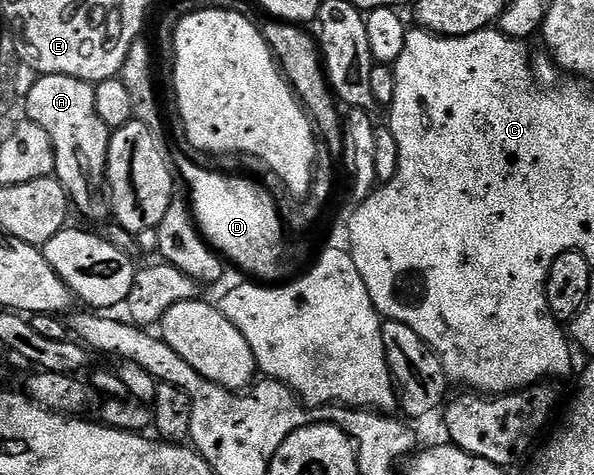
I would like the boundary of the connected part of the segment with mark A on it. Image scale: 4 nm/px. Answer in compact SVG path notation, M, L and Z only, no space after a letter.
M65 74L40 75L26 96L26 119L41 126L53 142L55 171L61 187L67 191L70 203L87 220L106 221L111 216L111 197L107 186L107 151L112 129L97 118L95 85Z

